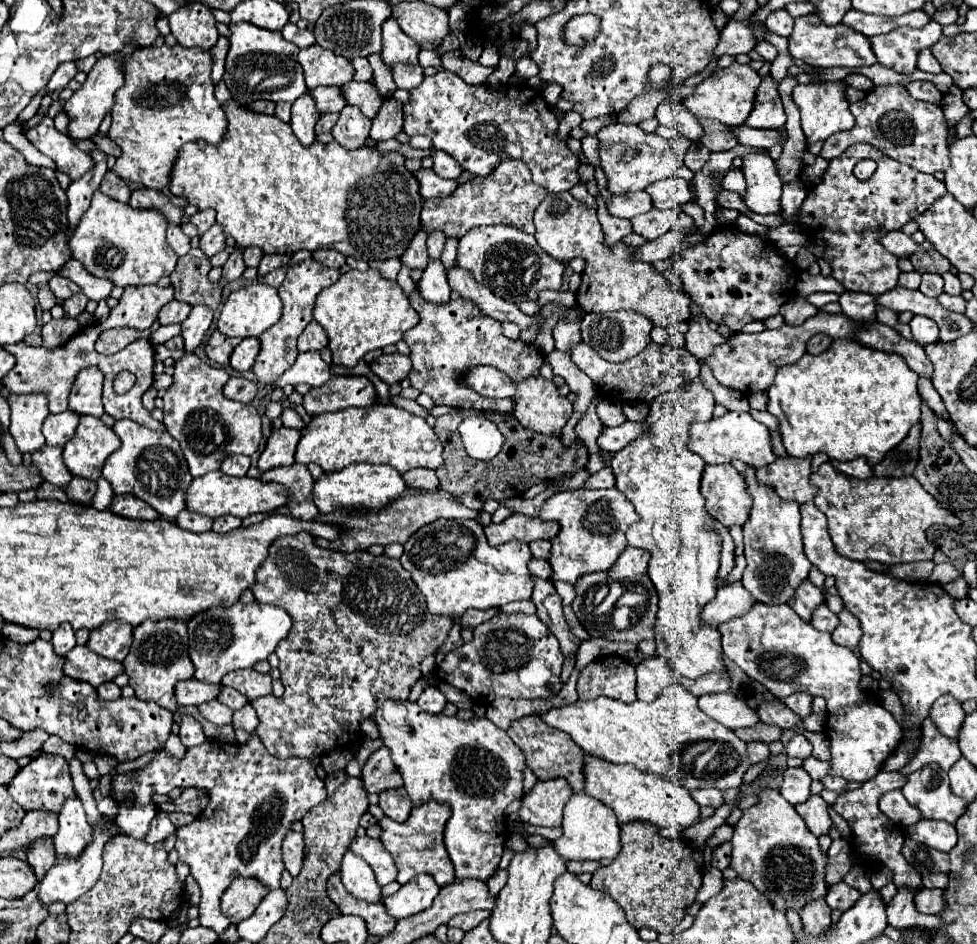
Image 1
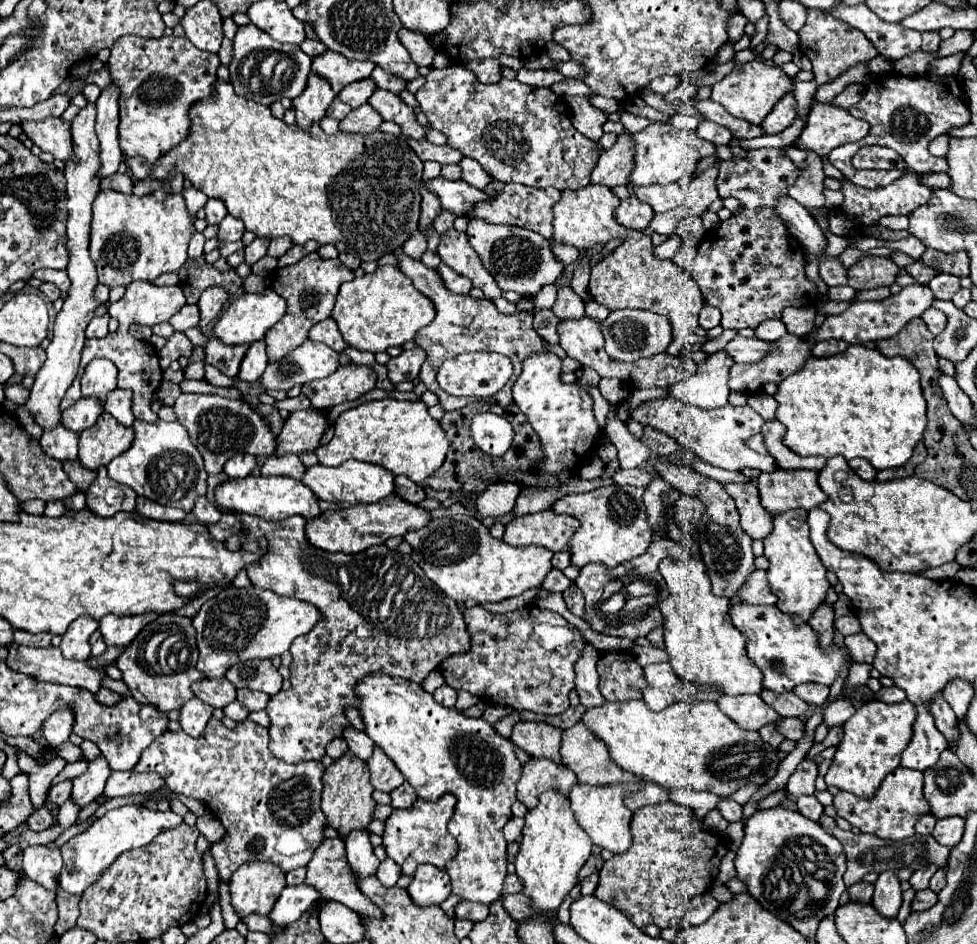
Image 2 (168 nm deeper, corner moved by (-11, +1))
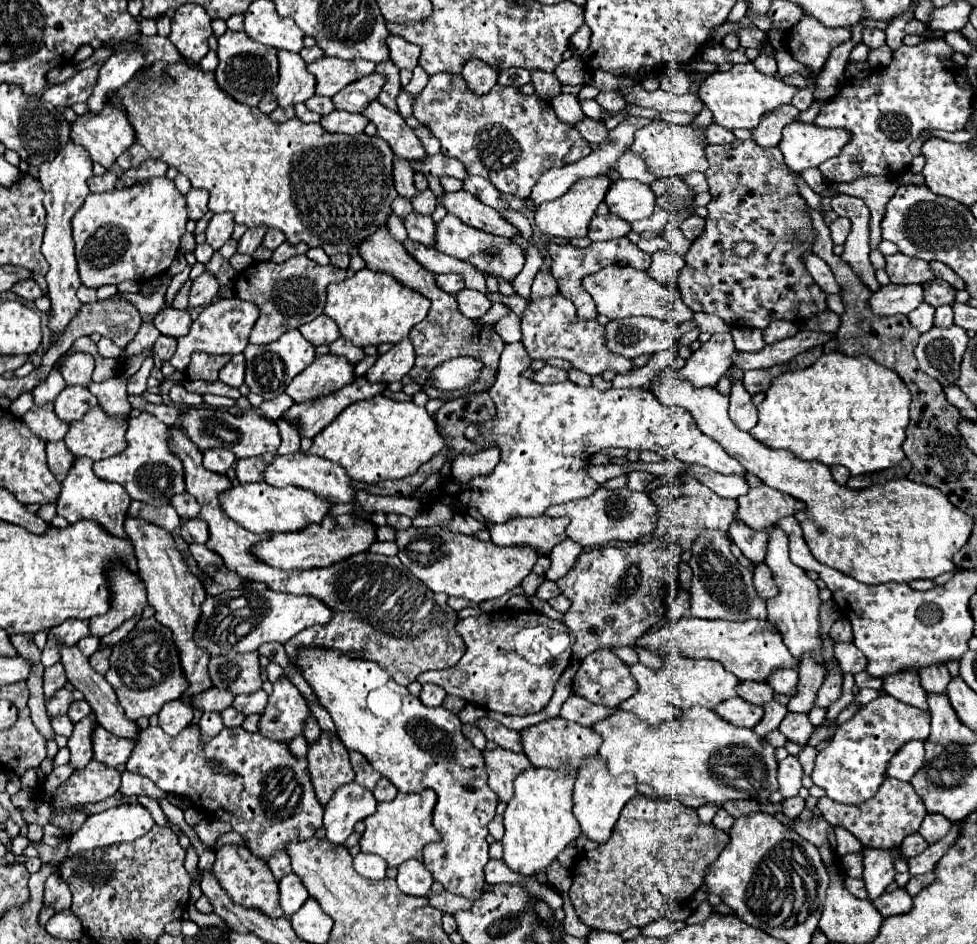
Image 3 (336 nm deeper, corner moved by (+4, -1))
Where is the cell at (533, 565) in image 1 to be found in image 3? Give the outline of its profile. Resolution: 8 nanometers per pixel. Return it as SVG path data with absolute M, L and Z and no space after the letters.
M544 579L544 583L538 587L538 591L536 591L536 597L538 599L542 599L542 601L548 601L550 597L556 597L556 595L560 595L560 589L558 589L558 585L554 583L554 581L550 581L550 579Z

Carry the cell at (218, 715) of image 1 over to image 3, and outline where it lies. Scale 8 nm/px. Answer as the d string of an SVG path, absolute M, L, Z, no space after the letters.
M228 707L228 709L220 711L220 715L222 715L222 721L224 721L226 727L238 727L244 721L244 715L238 713L234 707Z

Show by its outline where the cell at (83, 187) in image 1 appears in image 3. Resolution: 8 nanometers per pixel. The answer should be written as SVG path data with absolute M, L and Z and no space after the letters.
M122 51L122 53L114 53L102 67L100 67L100 83L96 83L92 95L88 97L86 105L90 113L102 111L110 99L110 95L114 95L114 91L118 91L120 87L124 87L136 73L138 69L144 65L144 53L136 51Z

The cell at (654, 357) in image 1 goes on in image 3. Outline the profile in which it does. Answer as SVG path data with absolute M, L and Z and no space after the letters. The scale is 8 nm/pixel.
M562 295L544 297L528 305L522 319L522 343L532 359L550 359L560 357L572 363L572 367L588 373L600 375L604 371L614 373L630 373L636 369L634 361L624 359L622 355L614 355L604 345L604 327L596 319L584 319L580 323L576 319L576 307Z

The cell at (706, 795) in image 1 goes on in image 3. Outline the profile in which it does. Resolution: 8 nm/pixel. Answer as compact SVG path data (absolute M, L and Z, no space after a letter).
M720 807L718 811L716 811L716 815L714 815L714 819L712 819L712 825L716 827L716 829L722 829L722 831L730 831L730 827L734 825L734 817L732 815L728 815L728 811L724 809L724 807Z

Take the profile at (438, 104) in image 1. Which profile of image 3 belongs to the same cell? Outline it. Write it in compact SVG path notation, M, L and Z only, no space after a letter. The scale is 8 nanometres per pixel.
M432 75L422 93L414 97L414 117L420 121L420 125L428 127L440 139L442 153L446 157L458 159L466 167L468 175L480 175L492 181L498 191L512 193L520 199L526 199L530 195L532 187L546 169L564 167L586 157L592 151L590 143L580 135L580 131L558 121L550 101L540 99L536 93L524 95L520 93L520 87L514 85L496 85L488 95L476 95L468 89L462 75Z

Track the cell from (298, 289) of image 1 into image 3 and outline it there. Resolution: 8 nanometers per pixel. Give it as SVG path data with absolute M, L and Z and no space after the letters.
M306 255L292 257L280 265L272 261L252 263L248 269L238 273L234 285L234 291L240 299L252 301L260 309L260 319L256 321L250 333L250 343L268 345L288 329L298 329L300 325L316 319L326 303L326 287L330 283L338 283L344 279L346 279L344 269L332 265L318 265L316 261L310 261Z

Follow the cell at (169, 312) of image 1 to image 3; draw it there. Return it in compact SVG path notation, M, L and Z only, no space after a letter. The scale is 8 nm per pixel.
M168 307L168 309L160 309L160 313L154 317L154 327L162 333L162 335L168 335L168 337L182 337L188 333L192 325L192 319L190 319L190 313L188 311L178 311L174 307Z

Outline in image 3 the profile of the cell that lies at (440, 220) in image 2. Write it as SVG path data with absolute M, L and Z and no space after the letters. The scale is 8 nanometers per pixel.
M428 189L428 191L420 191L414 199L412 199L412 207L416 213L422 213L422 215L432 215L434 209L436 209L436 197L434 193Z

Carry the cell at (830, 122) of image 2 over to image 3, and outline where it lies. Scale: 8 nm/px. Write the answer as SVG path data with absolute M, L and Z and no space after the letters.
M800 119L792 121L782 131L782 141L778 143L786 165L802 173L808 167L818 167L830 157L836 157L852 135L842 129L816 127L814 123L802 123Z

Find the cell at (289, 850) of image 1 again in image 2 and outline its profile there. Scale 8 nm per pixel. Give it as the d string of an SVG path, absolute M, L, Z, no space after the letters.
M325 839L323 845L315 851L313 859L309 861L307 865L307 877L305 881L309 885L313 885L323 899L333 899L333 901L339 901L343 903L345 907L353 909L353 911L359 911L363 915L375 915L375 917L381 917L379 909L357 889L355 885L355 879L351 875L351 869L347 865L347 859L345 859L345 849L343 849L343 841L341 839Z

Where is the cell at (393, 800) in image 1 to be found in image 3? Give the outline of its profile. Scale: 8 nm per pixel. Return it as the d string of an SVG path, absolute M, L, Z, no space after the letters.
M380 779L380 783L374 787L374 797L376 797L376 801L378 803L382 803L382 801L392 801L394 797L396 797L396 793L398 793L398 789L388 781L388 779Z

